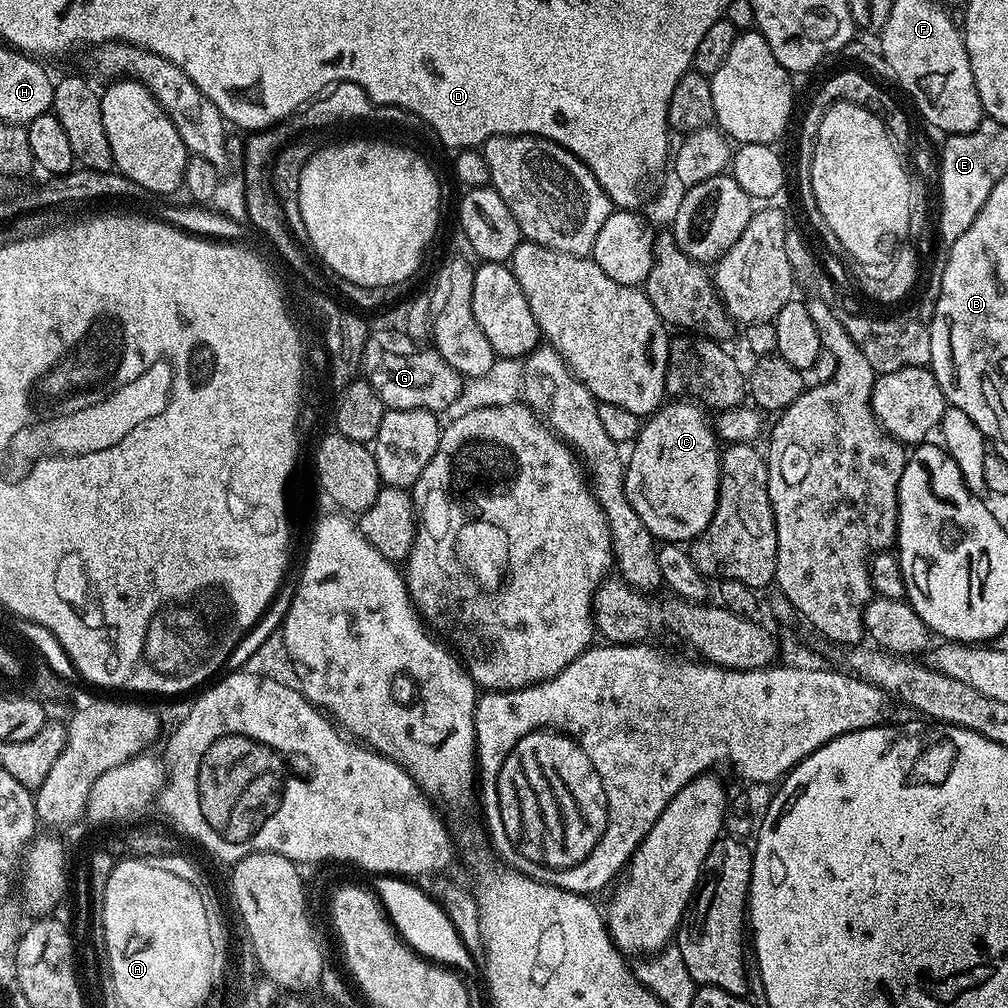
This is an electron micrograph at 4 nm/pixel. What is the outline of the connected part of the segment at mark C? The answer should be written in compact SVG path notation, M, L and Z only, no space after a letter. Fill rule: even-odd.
M673 400L643 421L631 445L632 453L626 456L625 494L657 541L691 542L706 530L716 513L722 448L713 421L698 405L691 404L696 402Z

